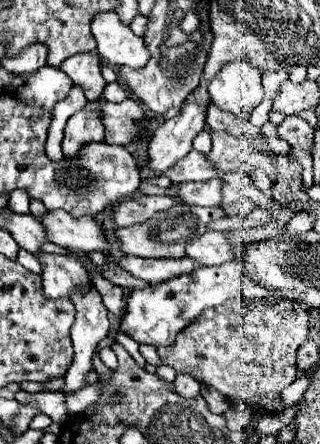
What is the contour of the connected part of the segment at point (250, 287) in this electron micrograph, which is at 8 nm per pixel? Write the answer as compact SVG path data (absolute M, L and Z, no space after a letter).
M242 259L232 263L224 263L218 267L200 267L192 273L176 277L172 281L164 281L154 285L152 289L132 291L126 297L126 317L122 323L122 331L126 331L138 343L148 343L154 347L172 345L174 337L190 325L204 309L218 307L228 299L264 299L264 287L252 281L244 273Z

